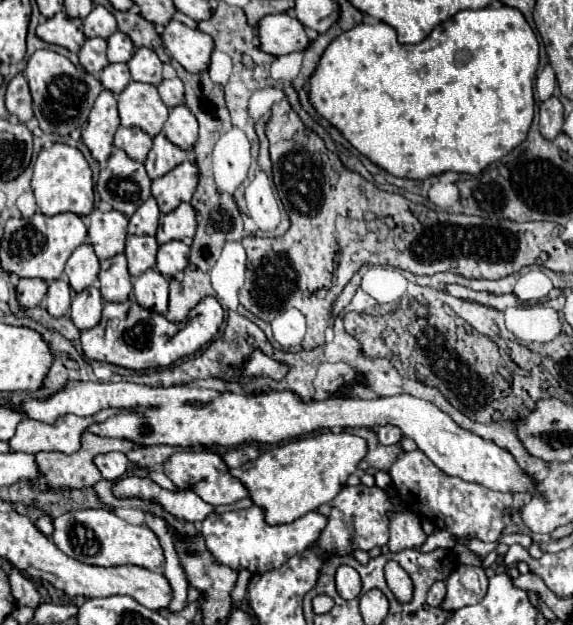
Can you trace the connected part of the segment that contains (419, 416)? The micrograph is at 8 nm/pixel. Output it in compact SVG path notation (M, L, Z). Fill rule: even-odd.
M69 383L65 391L43 399L21 403L19 407L27 417L53 423L59 415L95 415L101 409L113 407L137 407L145 405L149 411L137 415L115 415L101 425L89 427L91 433L105 437L119 437L135 441L143 447L147 445L179 445L179 447L199 447L199 445L221 445L235 447L243 443L279 443L291 437L307 435L315 429L333 427L375 427L375 425L397 425L403 437L415 439L417 447L447 475L461 477L471 483L479 483L493 491L505 493L529 493L543 497L539 481L525 473L515 457L493 441L481 439L471 431L465 431L433 403L417 399L413 395L379 397L379 399L329 399L329 401L301 401L291 391L271 391L265 395L239 395L239 393L219 393L213 389L189 389L185 385L177 387L147 387L135 383ZM189 401L205 403L203 407L191 407Z

